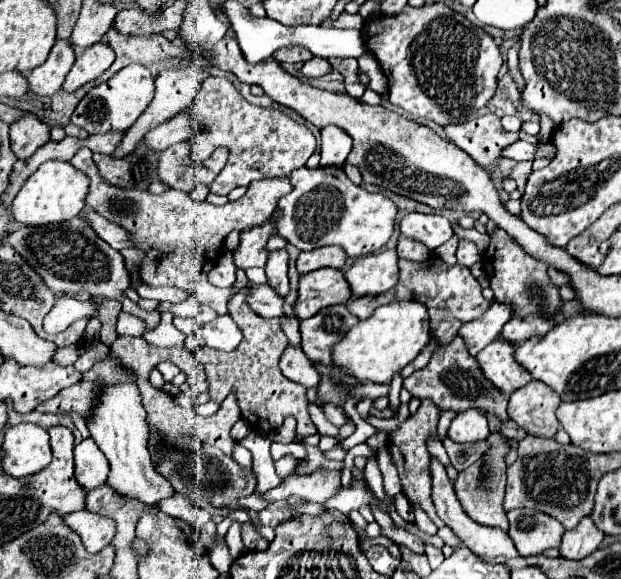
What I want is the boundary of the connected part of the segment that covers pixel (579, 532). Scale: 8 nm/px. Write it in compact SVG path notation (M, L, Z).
M585 516L573 530L567 530L563 534L563 544L561 544L561 556L571 558L571 560L581 560L595 552L605 538L603 532L597 530L595 522L591 522L591 516Z

